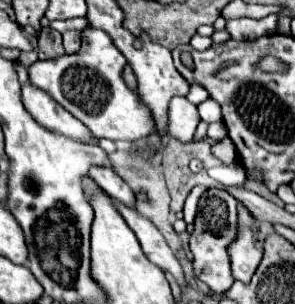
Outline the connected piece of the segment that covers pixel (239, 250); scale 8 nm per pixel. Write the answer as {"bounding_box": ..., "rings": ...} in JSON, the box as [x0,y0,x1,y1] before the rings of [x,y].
{"bounding_box":[228,204,262,282],"rings":[[[238,204],[238,238],[228,246],[228,258],[236,280],[250,282],[262,260],[262,250],[256,248],[258,226],[260,222],[244,208],[244,204]]]}

